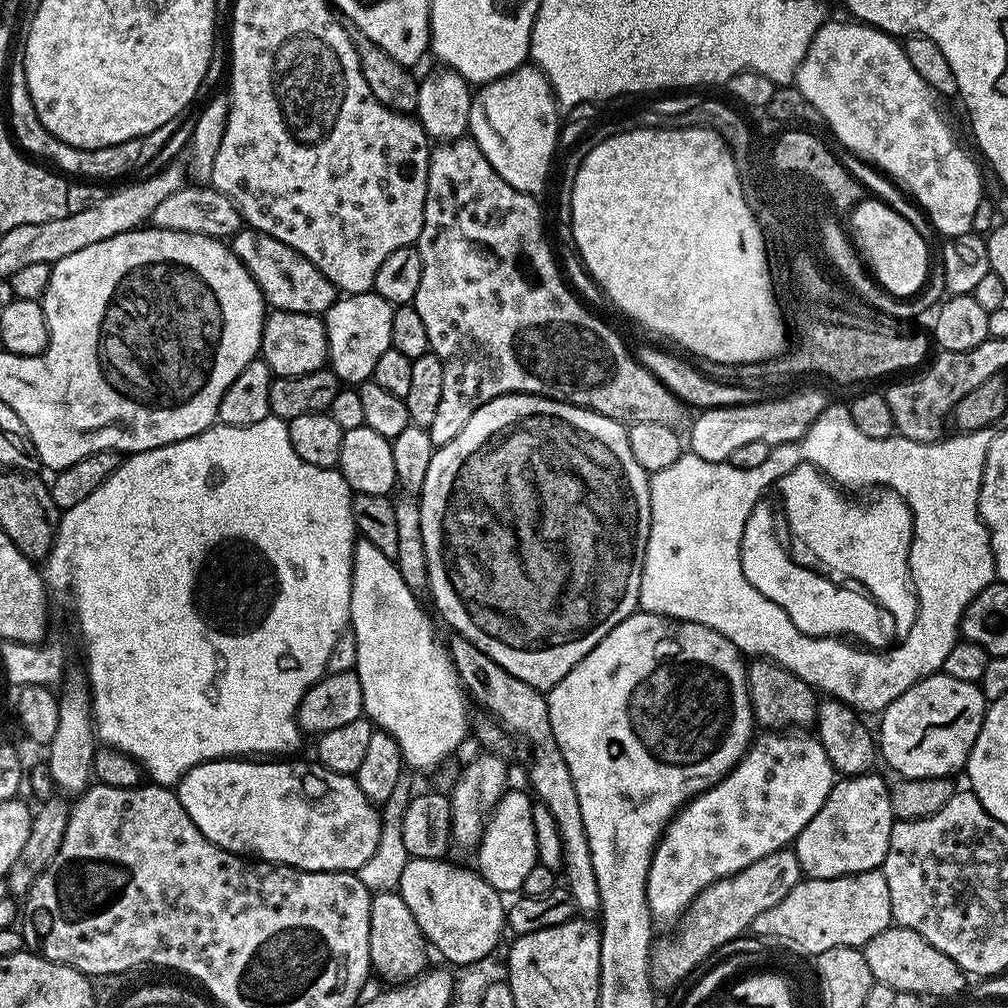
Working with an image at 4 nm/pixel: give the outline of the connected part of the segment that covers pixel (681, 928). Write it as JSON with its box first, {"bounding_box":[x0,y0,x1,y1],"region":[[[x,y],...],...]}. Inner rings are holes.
{"bounding_box":[650,847,802,984],"region":[[[791,847],[779,848],[766,858],[758,858],[750,866],[743,868],[732,876],[716,880],[706,886],[694,898],[687,912],[675,925],[676,936],[668,936],[665,940],[657,939],[652,949],[650,961],[651,971],[655,979],[664,984],[672,984],[692,972],[711,952],[719,950],[723,944],[736,940],[745,931],[751,929],[754,918],[762,914],[762,910],[770,910],[770,906],[778,906],[790,890],[800,883],[802,873],[795,851]]]}

